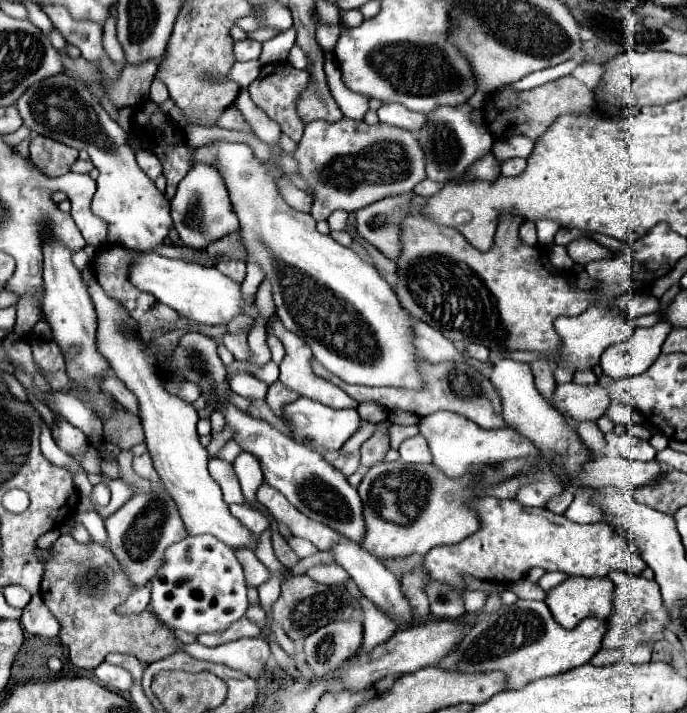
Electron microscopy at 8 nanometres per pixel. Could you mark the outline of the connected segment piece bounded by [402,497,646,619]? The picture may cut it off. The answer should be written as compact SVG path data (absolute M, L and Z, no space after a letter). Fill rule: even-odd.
M480 497L472 503L472 509L478 511L482 521L482 527L474 535L456 545L434 547L426 553L422 571L402 577L402 591L420 619L426 619L430 615L428 599L424 593L424 585L428 583L428 579L446 581L458 589L464 589L464 573L480 581L488 579L494 583L512 583L524 579L532 567L584 577L606 577L614 569L622 569L630 575L640 575L646 569L640 553L628 543L628 539L624 539L624 535L620 535L620 531L612 531L608 523L580 525L548 509L524 507L516 503L516 499Z

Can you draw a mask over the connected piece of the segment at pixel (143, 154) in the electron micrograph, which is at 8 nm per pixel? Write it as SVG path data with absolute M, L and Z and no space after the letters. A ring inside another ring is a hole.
M138 151L138 153L136 153L136 161L138 161L140 169L146 171L146 175L148 175L152 181L162 175L162 165L160 165L160 161L158 161L156 155L152 155L152 153L148 153L148 151Z

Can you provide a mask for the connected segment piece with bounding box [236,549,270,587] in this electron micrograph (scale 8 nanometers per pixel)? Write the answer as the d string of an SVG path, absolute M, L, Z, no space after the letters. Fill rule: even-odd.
M238 549L236 557L238 557L238 561L244 567L246 583L248 585L258 587L258 585L262 585L262 583L266 583L270 579L270 571L266 569L264 563L258 561L258 557L254 555L254 551L250 551L250 549Z

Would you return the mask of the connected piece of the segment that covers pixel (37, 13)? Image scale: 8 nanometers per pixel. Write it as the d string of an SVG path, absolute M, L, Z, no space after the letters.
M26 3L26 7L28 7L28 13L30 13L28 19L30 19L38 29L42 29L44 33L50 33L50 31L54 29L52 21L48 19L48 15L46 15L38 5L34 5L34 3Z

